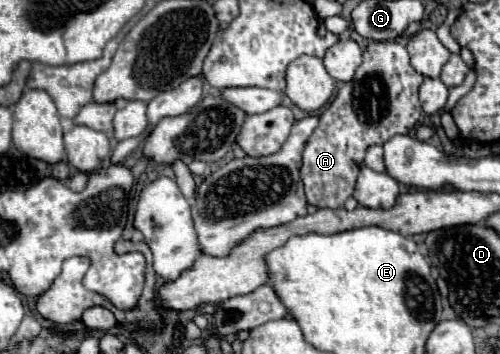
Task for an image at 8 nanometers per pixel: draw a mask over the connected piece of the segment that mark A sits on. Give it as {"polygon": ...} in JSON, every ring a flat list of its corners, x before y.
{"polygon":[[374,41,364,49,354,79,338,89,336,99,322,113,318,129,304,147,300,177,312,205,330,209,342,207,354,191,368,145,384,145,392,135,408,135,414,131,422,115,418,99,422,79,424,77,410,65,408,51,402,43]]}

